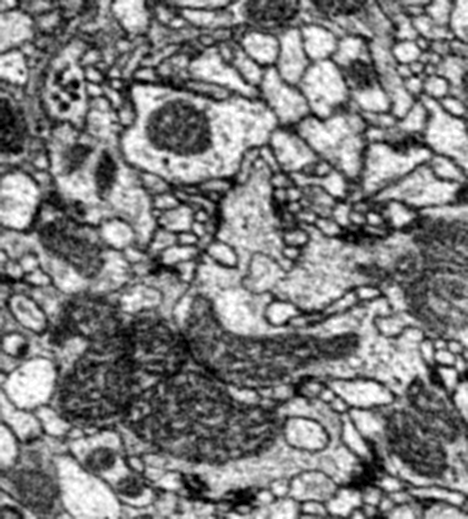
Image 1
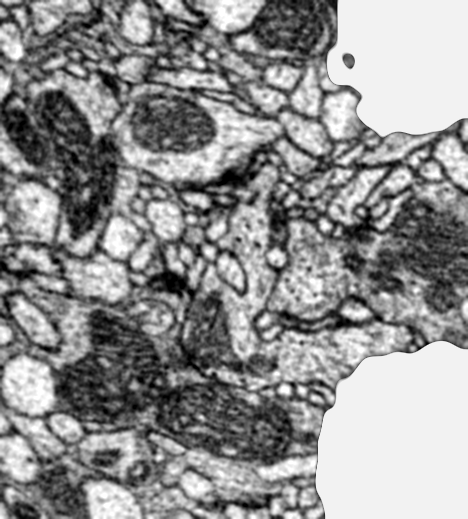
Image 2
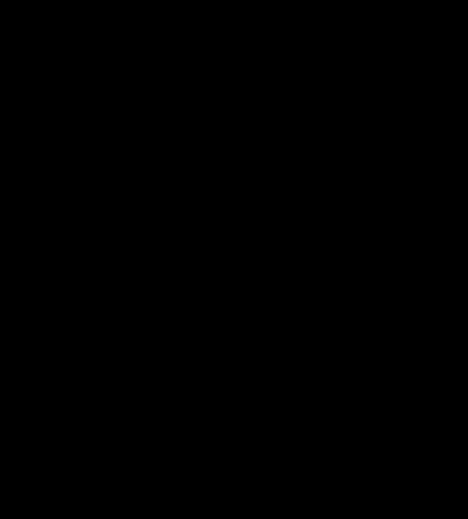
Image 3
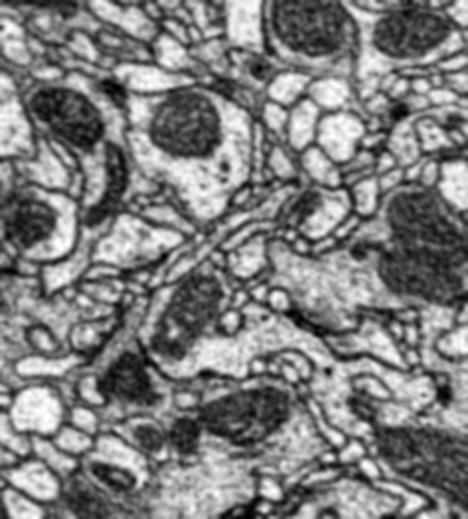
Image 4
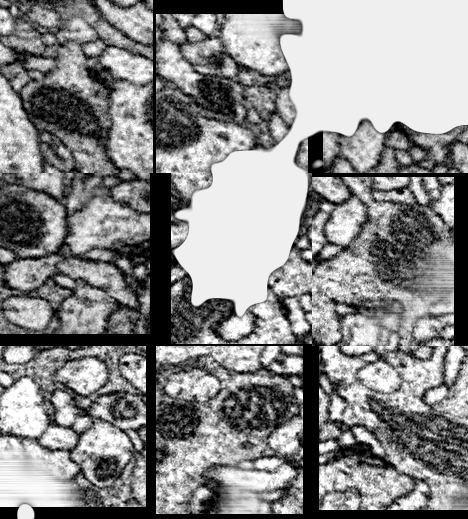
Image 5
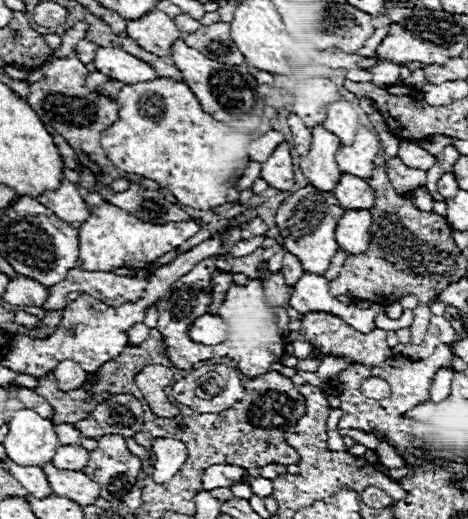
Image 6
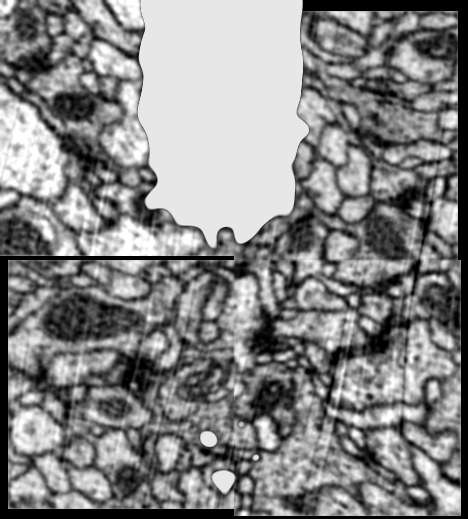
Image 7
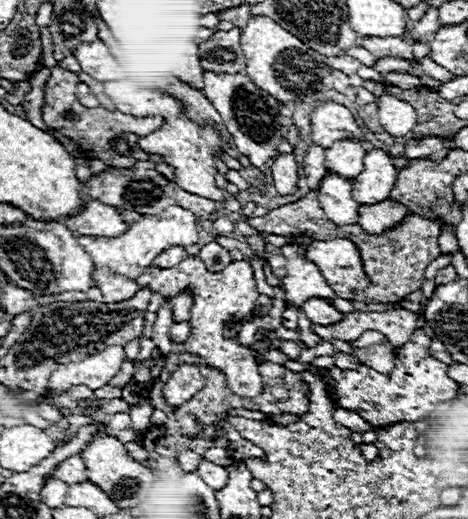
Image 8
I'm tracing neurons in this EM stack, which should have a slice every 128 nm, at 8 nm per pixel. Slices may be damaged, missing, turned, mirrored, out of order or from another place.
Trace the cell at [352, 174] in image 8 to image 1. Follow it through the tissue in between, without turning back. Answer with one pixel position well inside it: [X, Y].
[319, 44]

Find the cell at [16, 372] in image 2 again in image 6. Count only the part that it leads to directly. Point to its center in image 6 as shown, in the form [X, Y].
[32, 441]

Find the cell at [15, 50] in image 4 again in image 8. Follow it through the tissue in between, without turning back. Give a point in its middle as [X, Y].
[0, 9]

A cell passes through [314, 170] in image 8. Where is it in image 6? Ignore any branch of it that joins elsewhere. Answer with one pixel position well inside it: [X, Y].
[302, 135]

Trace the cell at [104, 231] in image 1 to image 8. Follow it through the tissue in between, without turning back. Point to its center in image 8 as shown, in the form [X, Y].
[133, 253]

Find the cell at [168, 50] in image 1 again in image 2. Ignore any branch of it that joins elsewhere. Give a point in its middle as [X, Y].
[131, 70]

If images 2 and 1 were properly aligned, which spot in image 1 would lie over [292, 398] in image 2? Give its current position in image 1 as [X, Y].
[294, 390]

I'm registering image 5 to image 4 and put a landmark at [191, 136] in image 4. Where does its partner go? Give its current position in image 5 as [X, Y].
[174, 140]

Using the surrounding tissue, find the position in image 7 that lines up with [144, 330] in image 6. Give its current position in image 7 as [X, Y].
[156, 331]

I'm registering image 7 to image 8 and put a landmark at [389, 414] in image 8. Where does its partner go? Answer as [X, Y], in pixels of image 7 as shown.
[375, 404]

